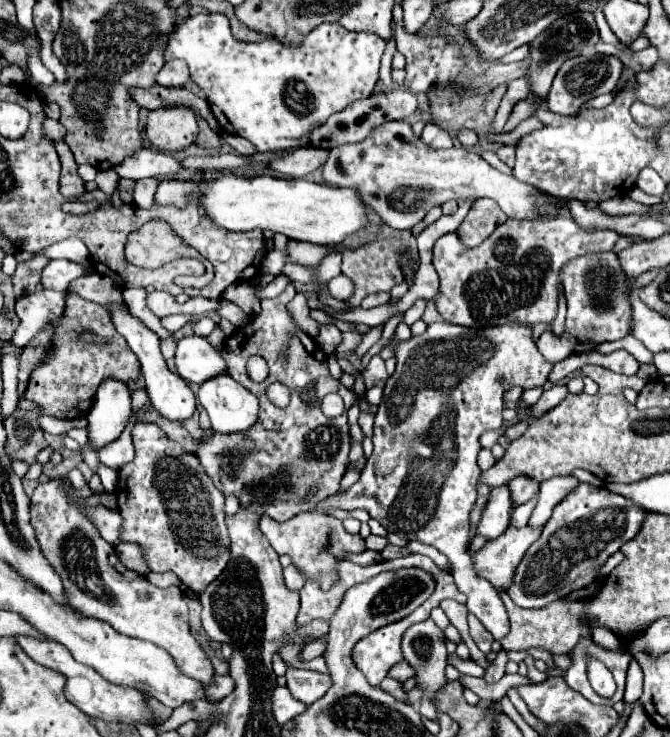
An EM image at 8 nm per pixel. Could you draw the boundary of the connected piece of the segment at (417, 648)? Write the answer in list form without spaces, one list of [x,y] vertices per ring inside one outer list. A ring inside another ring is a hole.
[[[432,619],[414,623],[402,635],[402,653],[416,669],[418,685],[426,691],[426,697],[434,699],[436,691],[446,685],[444,667],[448,653],[442,629]]]

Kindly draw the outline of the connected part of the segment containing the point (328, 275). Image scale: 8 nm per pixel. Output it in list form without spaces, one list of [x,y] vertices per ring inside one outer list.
[[[332,253],[332,255],[324,257],[324,261],[320,263],[320,267],[316,271],[316,279],[330,281],[332,277],[340,275],[340,265],[342,265],[342,255],[340,253]]]

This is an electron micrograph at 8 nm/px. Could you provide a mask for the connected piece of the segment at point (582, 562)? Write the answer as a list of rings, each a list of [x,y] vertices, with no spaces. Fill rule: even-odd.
[[[582,483],[554,509],[554,515],[546,523],[540,539],[526,551],[524,559],[516,567],[508,595],[522,609],[542,609],[556,599],[564,599],[572,591],[590,587],[606,559],[620,551],[626,541],[636,537],[644,519],[644,507],[622,495]]]

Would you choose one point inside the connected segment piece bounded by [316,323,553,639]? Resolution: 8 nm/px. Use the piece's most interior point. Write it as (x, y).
(421, 481)

